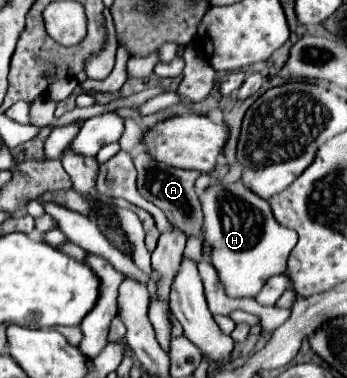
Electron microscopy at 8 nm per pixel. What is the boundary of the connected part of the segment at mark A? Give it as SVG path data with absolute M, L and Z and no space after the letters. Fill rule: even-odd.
M140 152L136 158L134 158L134 166L138 170L138 180L136 180L136 186L138 186L138 192L148 198L152 204L156 204L164 214L166 218L186 236L186 238L198 238L202 242L202 248L204 248L204 260L210 258L212 254L212 248L210 244L206 242L204 238L204 230L202 230L202 222L204 222L204 212L202 212L202 204L200 204L200 198L194 190L194 184L198 180L198 172L194 170L180 170L180 168L172 168L172 166L164 166L162 162L152 162L152 158L148 158L148 154Z

